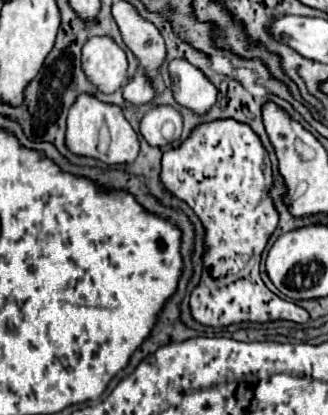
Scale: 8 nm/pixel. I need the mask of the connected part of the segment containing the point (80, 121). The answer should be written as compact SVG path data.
M80 94L68 112L66 146L76 154L98 158L106 164L124 164L136 160L140 140L130 122L124 118L122 106L102 102L92 94Z

